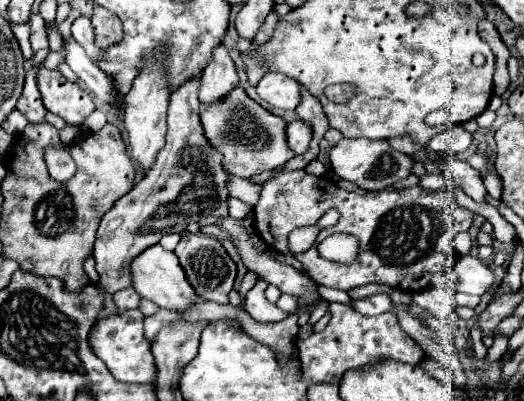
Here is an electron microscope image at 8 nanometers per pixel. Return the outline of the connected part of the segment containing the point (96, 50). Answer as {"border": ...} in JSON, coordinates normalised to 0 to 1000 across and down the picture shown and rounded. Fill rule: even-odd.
{"border":[[[151,40],[139,65],[135,65],[135,85],[139,95],[147,100],[147,110],[155,110],[155,120],[166,130],[166,140],[185,160],[193,145],[197,145],[197,120],[185,115],[185,105],[177,100],[177,65],[174,65],[174,50],[162,45],[162,40]]]}

